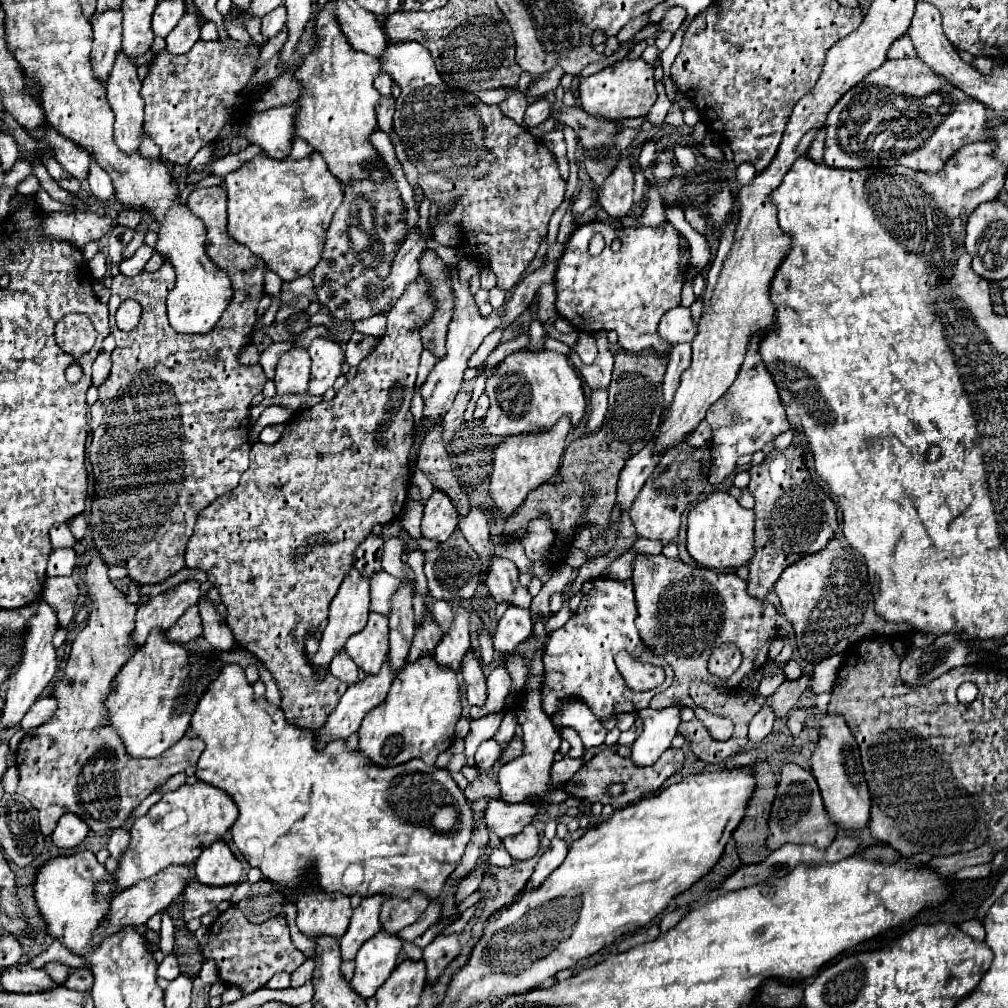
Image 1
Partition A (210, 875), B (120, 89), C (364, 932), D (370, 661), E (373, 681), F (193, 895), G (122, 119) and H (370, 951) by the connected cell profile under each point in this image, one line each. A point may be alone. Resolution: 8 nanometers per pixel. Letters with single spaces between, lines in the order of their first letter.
A
B G
C
D
E
F
H

